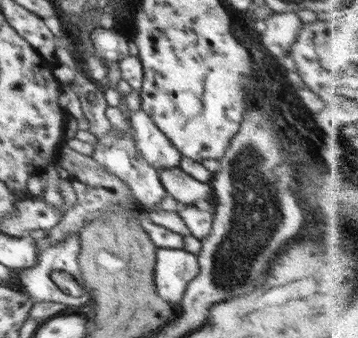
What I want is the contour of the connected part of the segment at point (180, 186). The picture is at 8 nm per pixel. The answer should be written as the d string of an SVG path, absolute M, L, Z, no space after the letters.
M180 167L158 171L159 179L171 197L180 205L195 205L201 201L213 201L213 191L210 181L201 182L189 177Z

